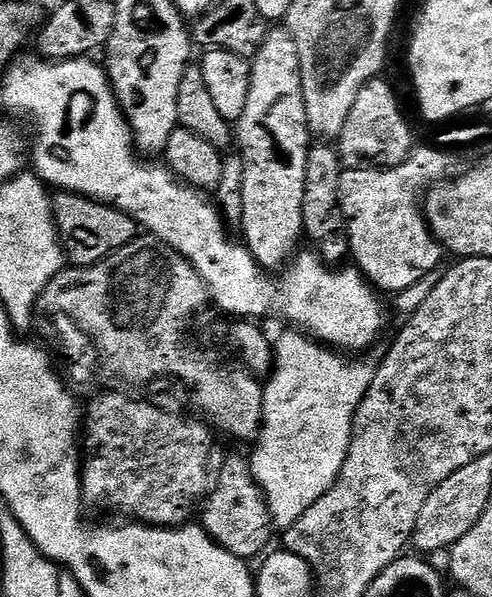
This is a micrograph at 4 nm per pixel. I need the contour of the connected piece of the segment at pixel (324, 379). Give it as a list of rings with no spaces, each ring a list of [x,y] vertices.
[[[288,329],[288,332],[274,343],[274,366],[267,376],[264,388],[264,420],[260,426],[260,433],[255,440],[252,455],[250,454],[250,466],[252,468],[252,476],[256,479],[256,484],[264,492],[264,499],[268,502],[270,509],[270,517],[272,518],[273,528],[277,532],[283,533],[287,531],[290,525],[294,525],[294,521],[298,521],[298,517],[302,517],[302,513],[306,513],[306,509],[310,509],[310,505],[314,505],[314,501],[318,501],[324,494],[334,485],[334,481],[338,477],[338,473],[342,473],[342,465],[345,464],[346,457],[350,449],[350,441],[352,440],[352,426],[354,425],[354,417],[358,405],[362,405],[362,397],[366,397],[366,393],[370,389],[370,385],[374,381],[374,373],[376,372],[378,363],[374,358],[364,359],[368,357],[345,357],[343,354],[337,353],[335,350],[329,349],[314,339],[309,339],[307,335],[296,329]]]

